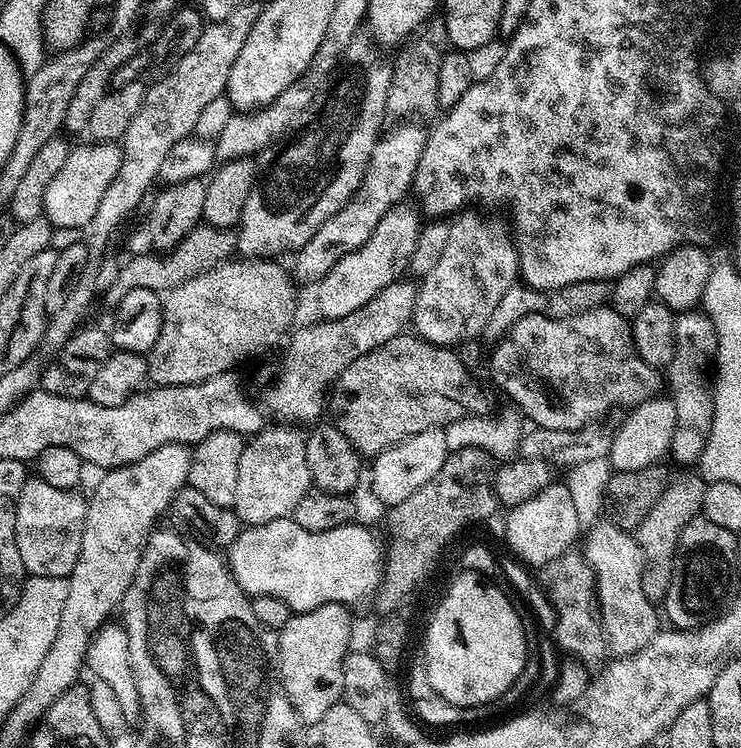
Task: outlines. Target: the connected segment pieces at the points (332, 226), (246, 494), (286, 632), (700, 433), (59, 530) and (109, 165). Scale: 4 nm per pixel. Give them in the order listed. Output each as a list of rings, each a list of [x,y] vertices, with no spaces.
[[[400,122],[395,125],[397,128],[389,127],[381,135],[370,154],[368,169],[358,190],[348,199],[346,206],[342,206],[338,214],[322,222],[322,226],[318,226],[318,234],[314,234],[314,238],[310,238],[310,242],[306,242],[306,246],[295,253],[297,277],[300,275],[309,282],[323,278],[330,266],[334,266],[334,262],[342,258],[342,254],[358,250],[358,246],[362,246],[362,242],[366,242],[366,238],[374,234],[374,226],[378,226],[378,222],[386,218],[386,210],[390,210],[393,204],[401,203],[407,197],[404,195],[413,191],[412,179],[418,168],[418,158],[422,158],[422,150],[428,141],[428,132],[420,124],[423,123]]]
[[[265,426],[260,429],[259,432],[255,433],[245,443],[244,449],[242,450],[242,458],[238,462],[238,486],[236,487],[236,503],[234,505],[236,509],[236,517],[240,519],[241,525],[247,526],[249,524],[265,524],[266,522],[274,522],[275,520],[283,520],[291,517],[292,512],[298,506],[298,502],[302,502],[302,498],[310,489],[313,487],[312,475],[310,474],[310,462],[306,462],[306,436],[302,431],[299,432],[299,427],[288,426],[292,428],[271,428],[271,426]]]
[[[323,604],[309,612],[297,612],[287,622],[284,628],[279,629],[278,639],[280,641],[280,655],[278,657],[278,671],[280,673],[280,683],[284,685],[284,692],[290,698],[290,702],[294,706],[294,710],[300,715],[301,720],[305,725],[316,726],[319,725],[320,720],[326,714],[326,710],[330,710],[330,706],[341,703],[344,687],[342,686],[342,666],[344,660],[347,658],[350,651],[350,645],[353,643],[352,625],[354,623],[354,616],[351,616],[349,609],[342,604]]]
[[[703,310],[677,312],[674,322],[674,342],[676,343],[674,362],[670,362],[666,369],[666,388],[674,402],[675,411],[674,442],[670,456],[680,464],[695,465],[706,446],[714,418],[710,369],[714,364],[716,338],[708,313]]]
[[[39,474],[25,479],[14,505],[14,531],[18,554],[22,554],[28,576],[71,576],[78,554],[82,554],[82,530],[86,530],[88,509],[87,499],[78,493],[71,488],[52,486]]]
[[[87,142],[71,149],[66,158],[62,170],[58,170],[57,176],[50,182],[44,199],[43,219],[52,223],[53,229],[78,228],[86,226],[94,213],[98,211],[98,205],[102,202],[102,194],[110,182],[118,174],[118,166],[122,166],[122,148],[116,142]]]

